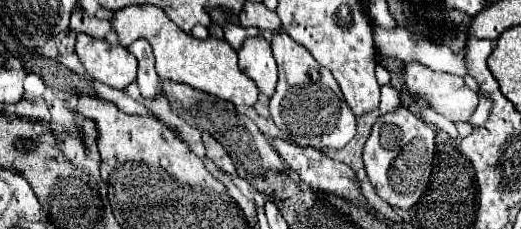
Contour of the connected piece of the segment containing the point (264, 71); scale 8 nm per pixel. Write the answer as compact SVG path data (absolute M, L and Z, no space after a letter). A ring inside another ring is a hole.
M251 37L239 51L239 69L253 79L257 89L271 97L277 85L277 65L271 53L271 45L265 37Z

